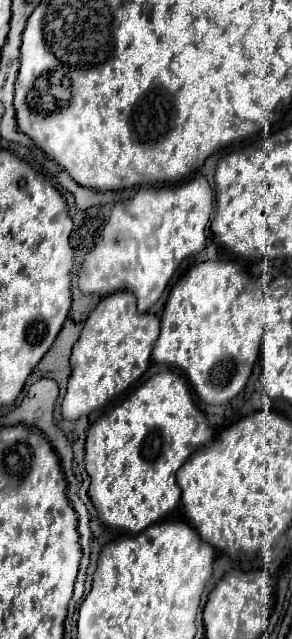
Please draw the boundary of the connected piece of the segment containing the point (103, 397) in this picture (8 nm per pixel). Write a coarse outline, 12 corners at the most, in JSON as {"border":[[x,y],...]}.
{"border":[[114,292],[72,350],[62,416],[102,408],[150,366],[160,318]]}

